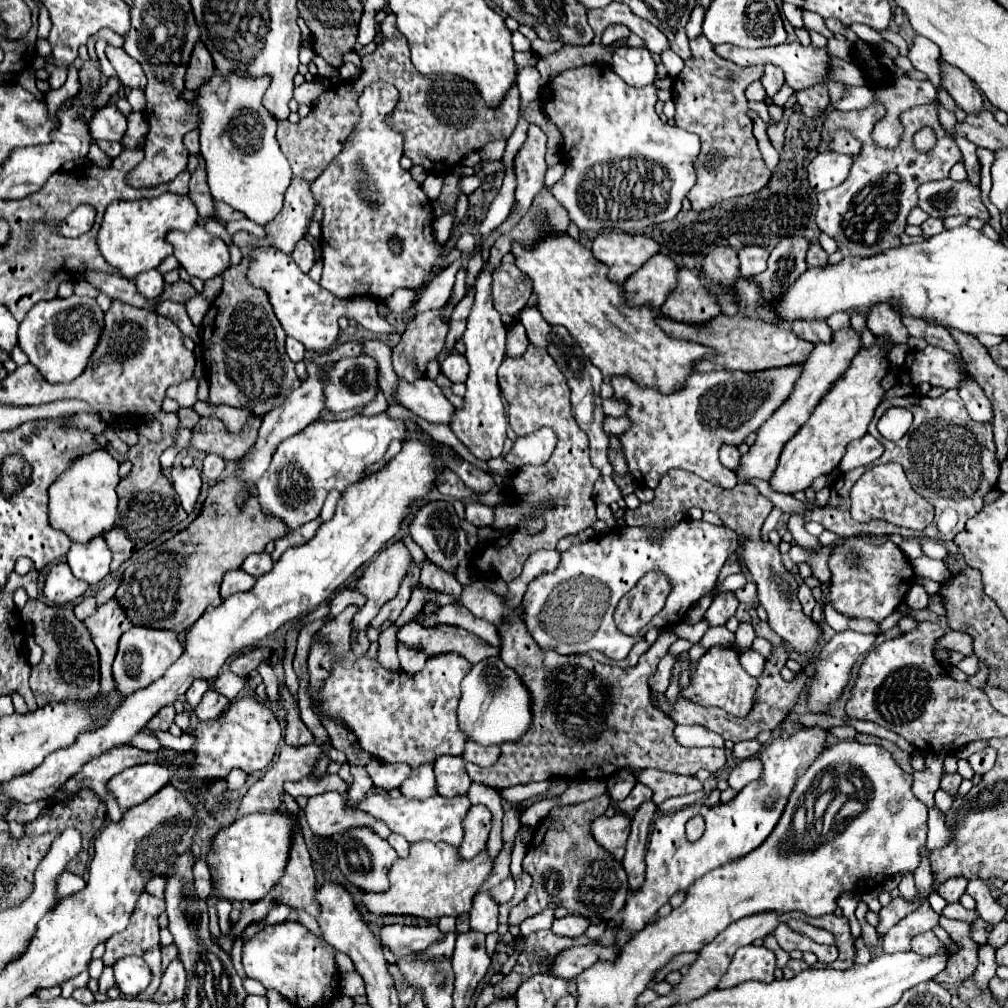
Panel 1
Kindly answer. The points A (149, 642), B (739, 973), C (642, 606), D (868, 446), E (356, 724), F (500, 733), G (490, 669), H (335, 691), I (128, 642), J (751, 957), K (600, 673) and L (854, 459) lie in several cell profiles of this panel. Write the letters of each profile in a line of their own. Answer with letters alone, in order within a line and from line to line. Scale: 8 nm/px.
A I
B J
C
D L
E H
F G
K

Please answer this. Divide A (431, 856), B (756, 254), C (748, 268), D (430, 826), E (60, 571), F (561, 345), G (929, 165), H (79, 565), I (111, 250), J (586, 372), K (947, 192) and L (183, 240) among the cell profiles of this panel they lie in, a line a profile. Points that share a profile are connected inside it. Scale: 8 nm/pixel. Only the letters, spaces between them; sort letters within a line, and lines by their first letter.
A
B C
D
E
F J
G
H
I
K
L

